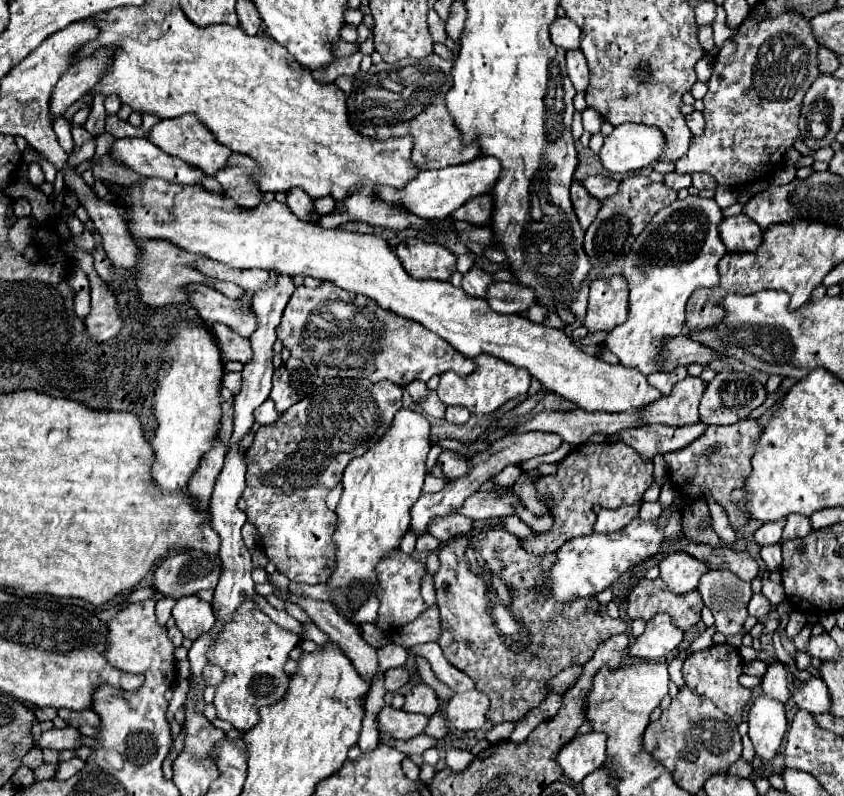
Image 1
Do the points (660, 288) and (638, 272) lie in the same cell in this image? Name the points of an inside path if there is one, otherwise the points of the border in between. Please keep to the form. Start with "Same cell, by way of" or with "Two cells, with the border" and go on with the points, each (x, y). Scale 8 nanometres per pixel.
Same cell, by way of (651, 274)

